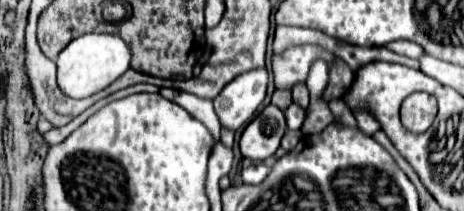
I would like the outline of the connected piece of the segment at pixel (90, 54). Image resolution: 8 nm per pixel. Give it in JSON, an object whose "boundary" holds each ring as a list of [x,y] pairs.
{"boundary":[[[84,34],[74,38],[56,58],[58,66],[58,86],[70,98],[88,98],[106,86],[110,86],[116,78],[120,78],[130,68],[130,50],[120,40],[120,36],[112,34]]]}

